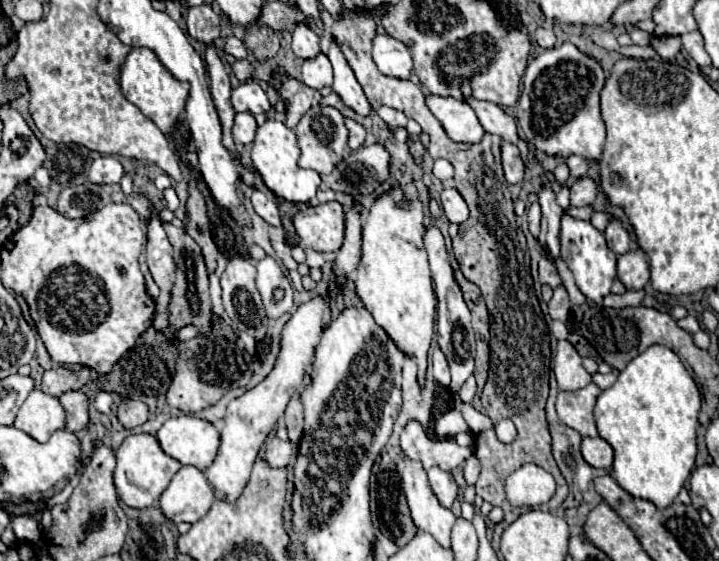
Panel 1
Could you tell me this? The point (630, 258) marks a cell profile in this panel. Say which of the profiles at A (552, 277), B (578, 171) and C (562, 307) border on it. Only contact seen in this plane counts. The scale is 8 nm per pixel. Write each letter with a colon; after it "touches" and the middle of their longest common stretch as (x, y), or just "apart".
A: apart
B: apart
C: apart

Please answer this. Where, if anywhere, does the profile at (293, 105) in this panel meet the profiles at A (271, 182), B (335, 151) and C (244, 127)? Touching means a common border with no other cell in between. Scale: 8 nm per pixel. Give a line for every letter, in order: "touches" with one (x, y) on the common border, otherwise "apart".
A: touches (288, 126)
B: touches (303, 115)
C: apart

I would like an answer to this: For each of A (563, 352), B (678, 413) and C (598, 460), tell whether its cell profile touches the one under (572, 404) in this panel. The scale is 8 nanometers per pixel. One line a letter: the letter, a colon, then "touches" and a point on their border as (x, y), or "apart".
A: touches (577, 389)
B: touches (593, 413)
C: touches (590, 436)

